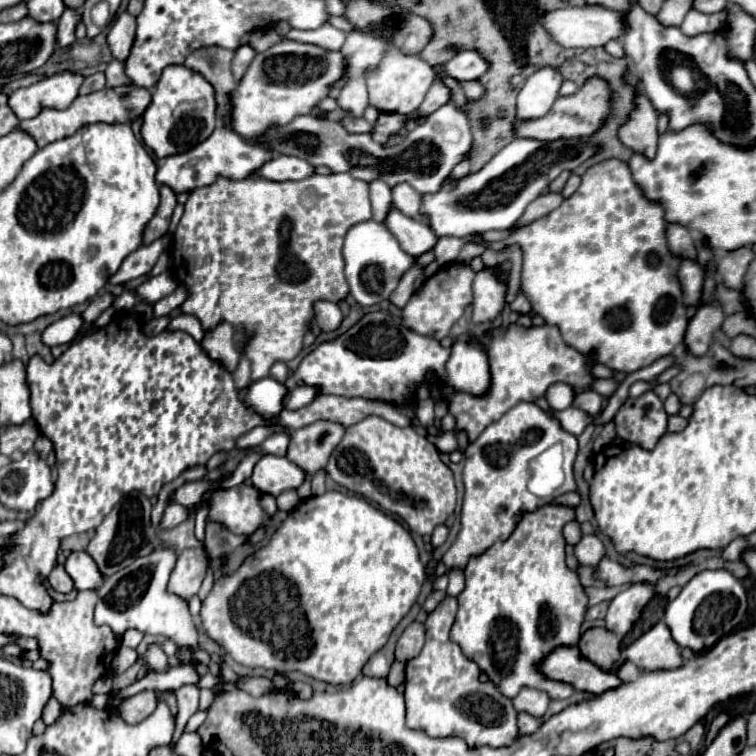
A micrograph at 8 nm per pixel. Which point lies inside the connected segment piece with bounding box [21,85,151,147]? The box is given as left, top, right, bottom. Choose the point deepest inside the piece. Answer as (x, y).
(124, 104)

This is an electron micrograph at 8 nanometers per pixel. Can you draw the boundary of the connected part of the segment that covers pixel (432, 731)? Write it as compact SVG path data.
M445 597L427 617L425 631L427 641L421 653L407 663L407 677L405 677L405 705L407 705L407 725L409 729L421 729L431 737L463 737L471 749L475 747L511 747L519 739L517 731L517 713L513 709L511 699L501 695L493 683L481 683L479 679L479 667L469 661L457 643L449 641L449 629L455 621L457 613L457 599Z

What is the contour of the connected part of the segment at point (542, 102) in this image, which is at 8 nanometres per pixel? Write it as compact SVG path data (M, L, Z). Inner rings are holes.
M545 67L533 73L517 95L517 121L543 117L559 97L557 91L561 83L563 77L553 67Z

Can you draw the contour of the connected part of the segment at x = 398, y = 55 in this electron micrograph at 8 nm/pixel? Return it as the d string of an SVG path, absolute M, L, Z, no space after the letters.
M389 49L381 63L367 77L369 103L383 113L413 113L425 99L431 83L435 79L435 71L417 55L403 55L399 49Z

